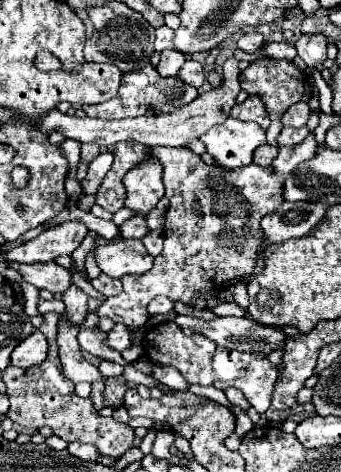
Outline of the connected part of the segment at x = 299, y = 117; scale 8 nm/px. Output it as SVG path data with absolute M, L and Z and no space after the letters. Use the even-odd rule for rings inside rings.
M297 103L297 105L291 105L289 111L283 115L283 125L291 125L291 127L303 127L309 119L309 103Z

